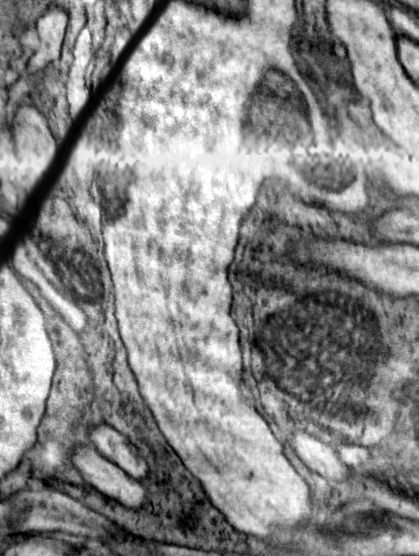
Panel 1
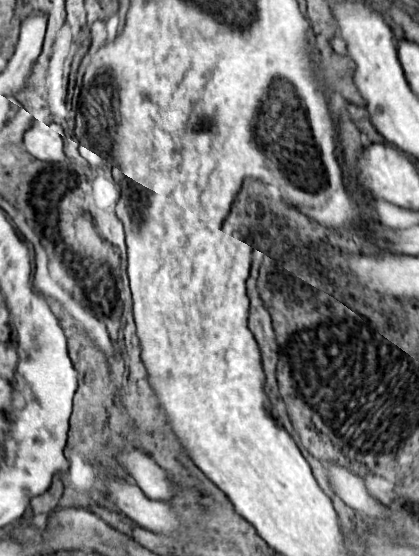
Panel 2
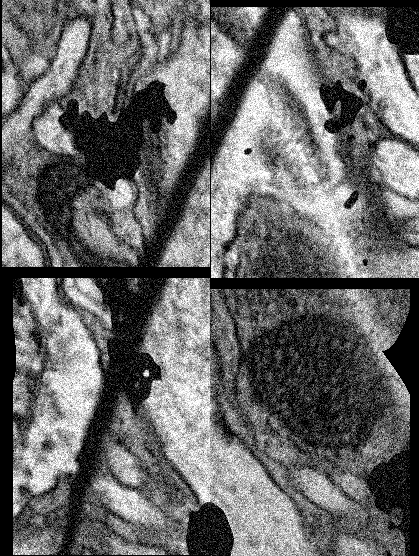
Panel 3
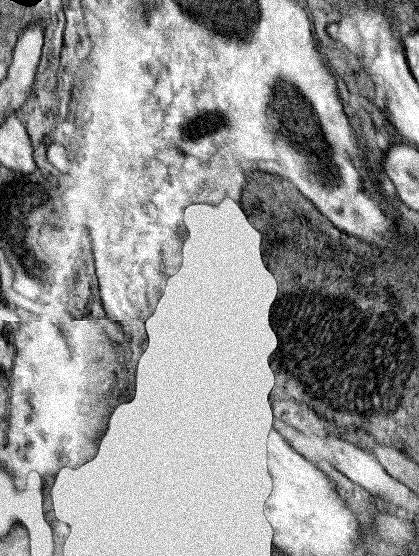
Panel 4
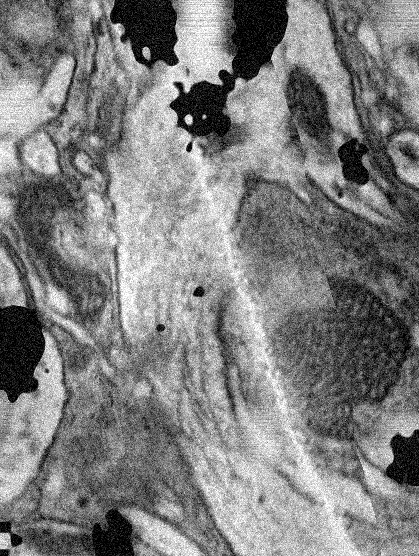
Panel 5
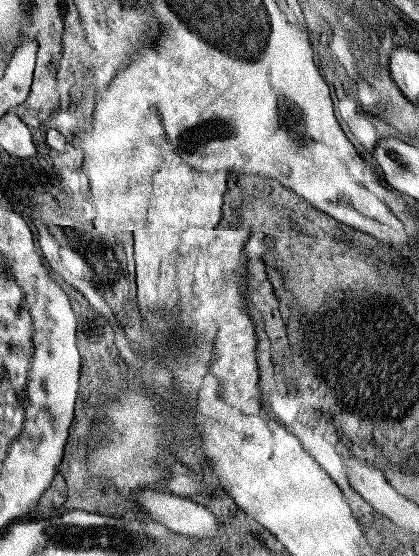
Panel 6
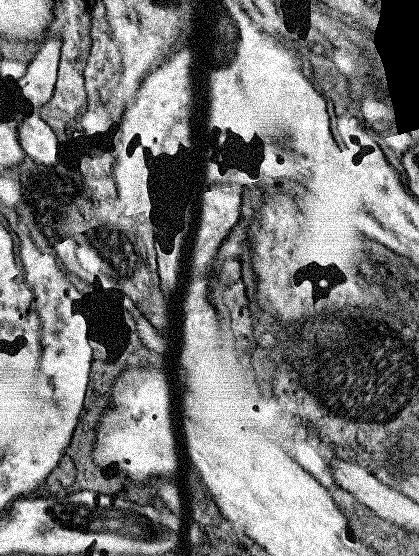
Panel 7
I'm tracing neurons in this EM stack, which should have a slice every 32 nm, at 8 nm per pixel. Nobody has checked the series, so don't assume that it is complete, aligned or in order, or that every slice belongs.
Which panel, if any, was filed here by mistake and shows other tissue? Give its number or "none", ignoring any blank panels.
none

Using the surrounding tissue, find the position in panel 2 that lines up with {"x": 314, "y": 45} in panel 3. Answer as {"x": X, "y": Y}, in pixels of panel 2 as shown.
{"x": 319, "y": 49}

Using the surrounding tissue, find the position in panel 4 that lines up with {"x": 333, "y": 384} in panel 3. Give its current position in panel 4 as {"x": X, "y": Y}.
{"x": 360, "y": 347}

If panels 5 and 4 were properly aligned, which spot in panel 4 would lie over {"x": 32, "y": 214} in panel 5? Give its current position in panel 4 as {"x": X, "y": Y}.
{"x": 11, "y": 214}

